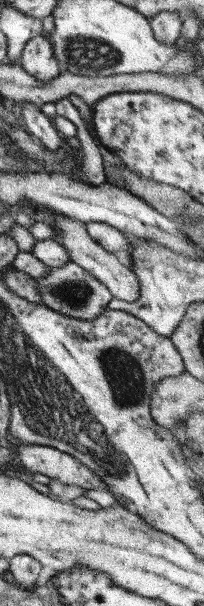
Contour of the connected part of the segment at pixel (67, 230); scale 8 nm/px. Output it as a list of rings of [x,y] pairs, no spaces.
[[[57,212],[54,214],[54,217],[56,217],[56,220],[51,224],[63,237],[63,239],[60,239],[60,243],[68,250],[72,262],[81,265],[86,271],[89,271],[96,277],[98,281],[101,281],[116,299],[132,302],[140,297],[139,281],[135,273],[130,268],[120,264],[114,253],[106,251],[91,238],[87,231],[86,223]]]

